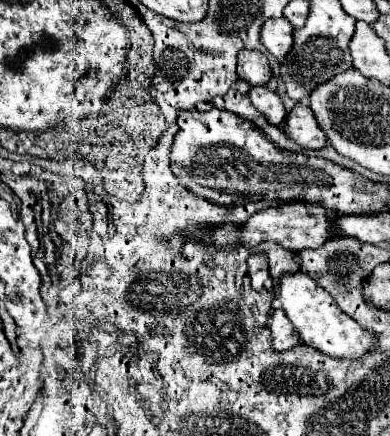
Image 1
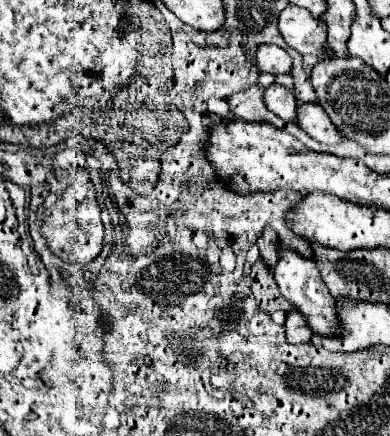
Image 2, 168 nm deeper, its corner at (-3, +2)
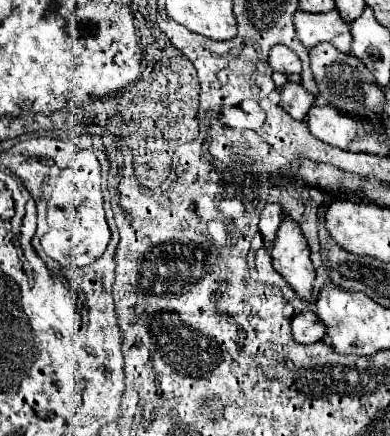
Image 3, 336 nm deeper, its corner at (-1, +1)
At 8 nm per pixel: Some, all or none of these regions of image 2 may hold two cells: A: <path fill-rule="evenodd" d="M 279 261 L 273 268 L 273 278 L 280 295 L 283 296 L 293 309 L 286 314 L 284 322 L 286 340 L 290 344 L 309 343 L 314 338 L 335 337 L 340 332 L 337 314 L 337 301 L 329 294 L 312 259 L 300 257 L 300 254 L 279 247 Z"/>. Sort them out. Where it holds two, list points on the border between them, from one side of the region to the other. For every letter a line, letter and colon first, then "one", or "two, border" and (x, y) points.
A: two, border (293, 309), (296, 309), (303, 316), (314, 337)

